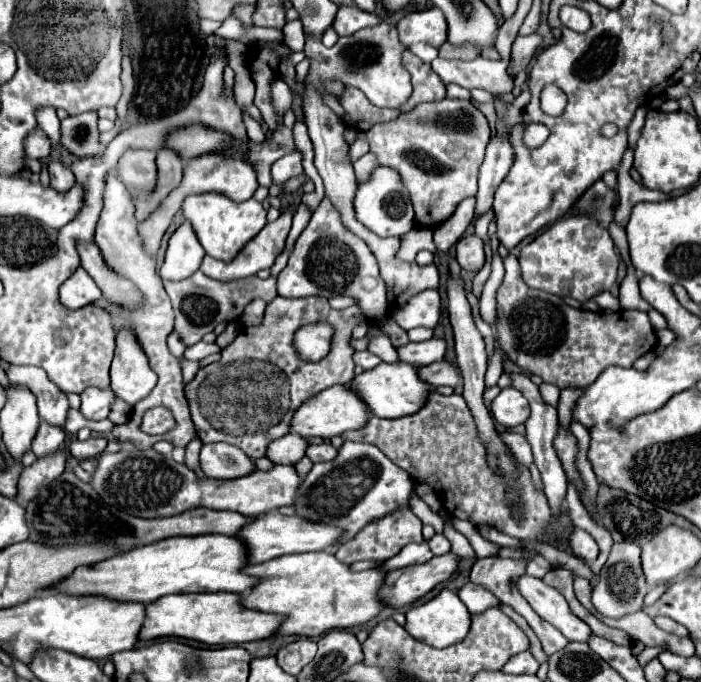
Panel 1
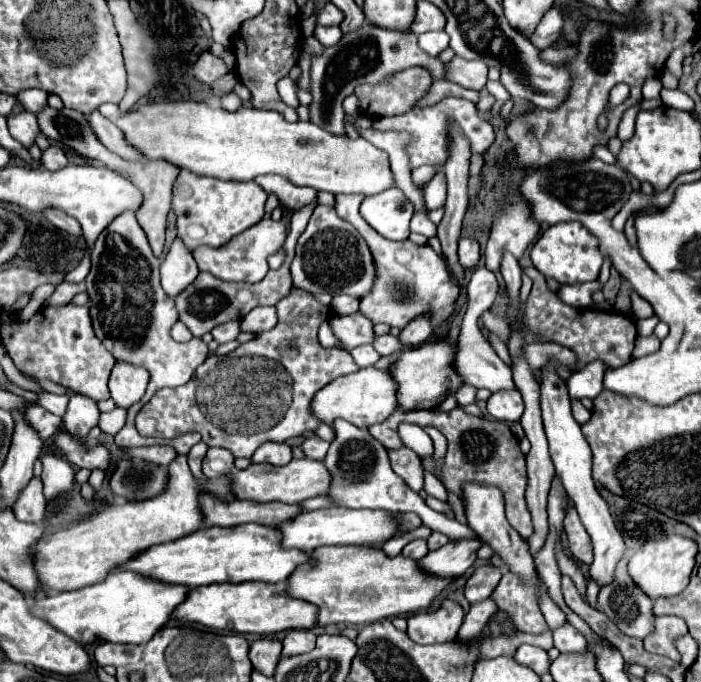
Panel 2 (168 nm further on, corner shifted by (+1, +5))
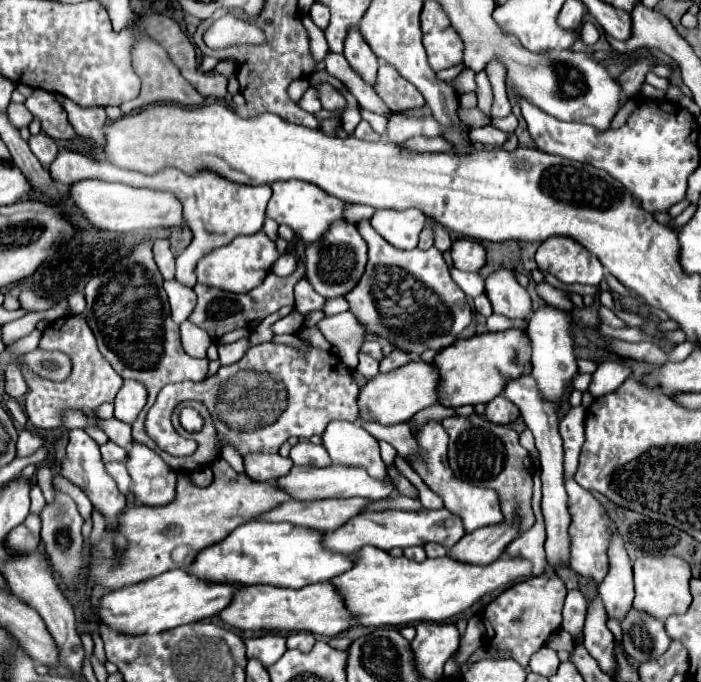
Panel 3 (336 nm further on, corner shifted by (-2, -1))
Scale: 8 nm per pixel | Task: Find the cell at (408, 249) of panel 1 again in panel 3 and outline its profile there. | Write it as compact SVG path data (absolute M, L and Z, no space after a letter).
M455 267L449 269L451 277L461 285L461 289L469 295L469 297L477 297L477 293L485 291L485 281L479 273L463 273Z

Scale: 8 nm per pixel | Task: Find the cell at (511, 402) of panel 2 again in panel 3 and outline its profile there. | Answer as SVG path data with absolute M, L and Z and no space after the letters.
M495 397L493 401L487 403L487 419L489 421L495 421L495 423L503 423L503 425L509 425L513 421L519 419L519 409L515 403L507 401L505 397Z

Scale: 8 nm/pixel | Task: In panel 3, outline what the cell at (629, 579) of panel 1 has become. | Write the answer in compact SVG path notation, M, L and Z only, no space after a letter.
M635 607L623 617L621 629L623 647L637 661L647 661L647 657L659 657L663 651L667 651L667 645L671 643L663 621Z

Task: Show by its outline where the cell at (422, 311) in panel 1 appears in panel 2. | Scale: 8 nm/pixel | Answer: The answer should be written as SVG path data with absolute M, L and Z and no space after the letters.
M418 317L412 323L408 323L408 327L404 331L400 331L400 343L402 345L408 345L408 347L418 347L430 335L432 335L430 319L428 317Z

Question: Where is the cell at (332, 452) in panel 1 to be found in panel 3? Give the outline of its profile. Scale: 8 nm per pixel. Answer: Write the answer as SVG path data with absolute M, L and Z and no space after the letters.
M299 441L291 449L291 459L295 465L331 465L331 457L323 445L313 445L311 441Z

